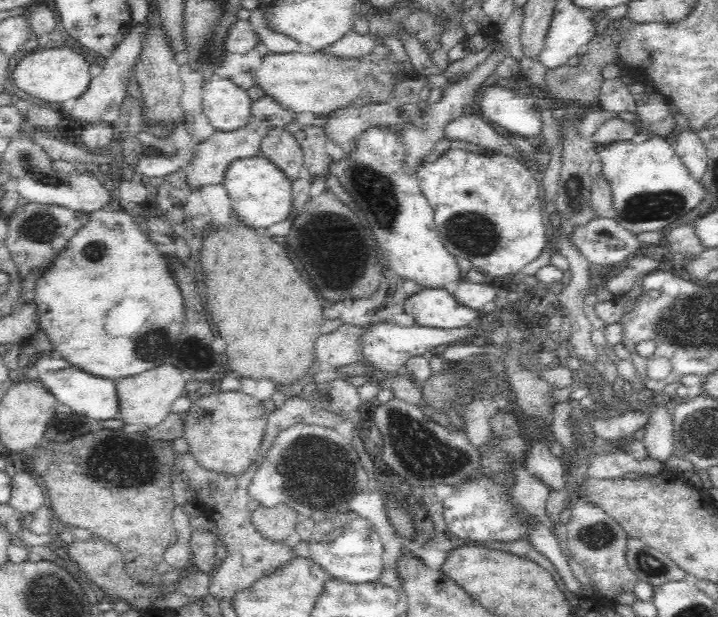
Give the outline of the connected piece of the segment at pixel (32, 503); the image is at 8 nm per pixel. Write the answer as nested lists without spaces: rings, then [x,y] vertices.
[[[22,470],[13,475],[12,498],[9,504],[22,514],[32,513],[48,498],[39,477],[30,470]]]

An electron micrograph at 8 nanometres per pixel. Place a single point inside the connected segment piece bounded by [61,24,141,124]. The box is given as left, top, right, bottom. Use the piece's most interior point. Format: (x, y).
(101, 102)

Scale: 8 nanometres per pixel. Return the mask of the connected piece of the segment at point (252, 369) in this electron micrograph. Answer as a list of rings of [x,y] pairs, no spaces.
[[[232,210],[227,223],[210,222],[203,226],[199,261],[204,270],[206,284],[212,284],[216,294],[207,296],[212,320],[218,326],[220,338],[224,338],[226,366],[243,377],[256,380],[270,378],[275,384],[294,383],[305,375],[315,358],[315,342],[323,324],[323,308],[318,292],[310,288],[306,278],[292,264],[288,246],[280,240],[276,248],[270,248],[270,236],[260,234],[256,228],[240,220]]]

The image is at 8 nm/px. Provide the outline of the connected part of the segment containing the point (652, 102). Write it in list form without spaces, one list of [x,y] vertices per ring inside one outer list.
[[[660,93],[647,95],[647,103],[640,104],[637,116],[645,132],[666,137],[676,130],[676,118],[666,109],[666,99]]]

